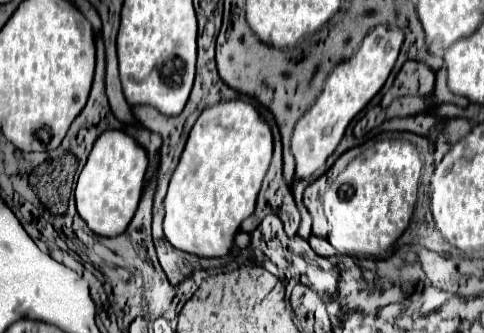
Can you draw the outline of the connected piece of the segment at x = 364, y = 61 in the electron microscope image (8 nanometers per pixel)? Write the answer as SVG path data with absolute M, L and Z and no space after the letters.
M374 27L358 47L358 51L348 59L342 61L326 79L324 91L316 99L316 103L304 113L304 117L296 123L292 135L292 155L296 159L296 177L308 179L316 177L326 171L328 157L336 151L342 135L352 119L363 111L375 95L386 83L400 47L404 43L404 31L398 27Z

